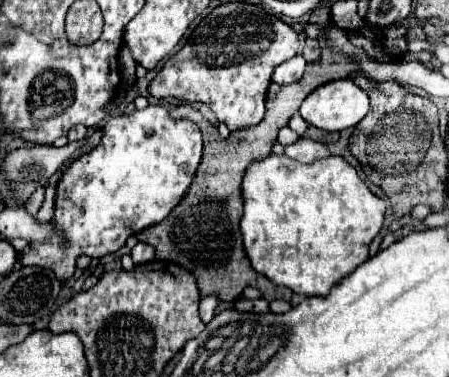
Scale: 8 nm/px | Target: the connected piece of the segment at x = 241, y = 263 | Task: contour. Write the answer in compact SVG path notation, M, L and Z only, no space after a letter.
M323 36L319 40L321 40L321 56L319 56L319 60L309 62L309 68L299 82L269 86L267 114L265 114L263 122L257 126L251 126L251 128L237 130L227 140L223 140L219 136L217 128L211 126L201 116L201 112L197 108L193 108L193 106L171 108L171 116L175 120L189 118L199 126L199 130L203 134L203 142L205 142L203 158L201 158L197 174L195 174L187 194L183 196L183 200L171 210L171 214L161 224L145 228L143 232L137 234L137 238L139 238L139 242L151 244L155 248L155 256L159 260L175 262L175 264L183 266L185 270L193 272L193 276L197 278L201 296L215 294L223 302L235 302L237 296L247 286L259 288L263 292L263 298L269 302L275 298L291 300L291 296L293 296L293 292L289 288L281 288L281 286L273 284L267 276L255 272L253 266L249 264L249 258L243 250L241 230L239 230L241 212L243 212L241 180L243 180L243 174L251 162L261 160L271 154L271 148L277 140L277 132L283 126L287 126L287 122L299 110L299 106L307 98L307 94L311 94L315 88L323 86L325 82L351 78L353 74L357 74L359 68L355 66L355 62L351 58L347 58L341 52L333 52L327 46L327 42L323 40Z

